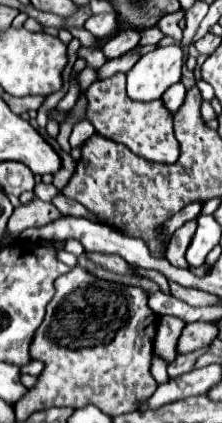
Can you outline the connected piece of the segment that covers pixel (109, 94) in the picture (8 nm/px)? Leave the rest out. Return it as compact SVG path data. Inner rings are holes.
M118 72L112 78L96 80L86 90L86 96L88 96L86 118L94 124L100 136L128 146L134 154L146 160L164 162L164 164L174 164L178 160L180 146L172 128L172 120L174 120L172 112L162 104L162 100L154 100L146 104L130 100L126 94L126 74Z

